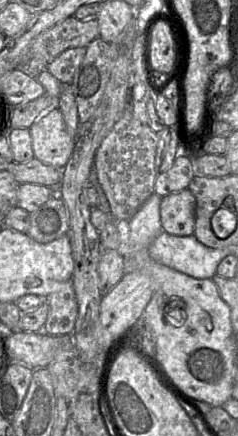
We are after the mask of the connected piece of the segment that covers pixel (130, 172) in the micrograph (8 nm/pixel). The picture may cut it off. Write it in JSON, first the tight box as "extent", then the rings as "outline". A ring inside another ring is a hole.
{"extent":[94,99,158,221],"outline":[[[126,99],[126,106],[123,115],[121,118],[116,122],[113,129],[110,131],[110,133],[104,138],[101,145],[96,151],[95,159],[94,159],[94,172],[96,174],[96,177],[99,181],[100,186],[103,189],[103,192],[107,198],[108,201],[108,210],[111,212],[111,214],[114,216],[114,218],[117,221],[128,221],[135,213],[136,211],[142,206],[142,204],[153,194],[154,192],[154,184],[157,178],[157,171],[156,171],[156,153],[158,148],[158,134],[154,132],[149,125],[142,124],[140,121],[138,121],[131,111],[131,106],[128,105],[127,99]]]}

